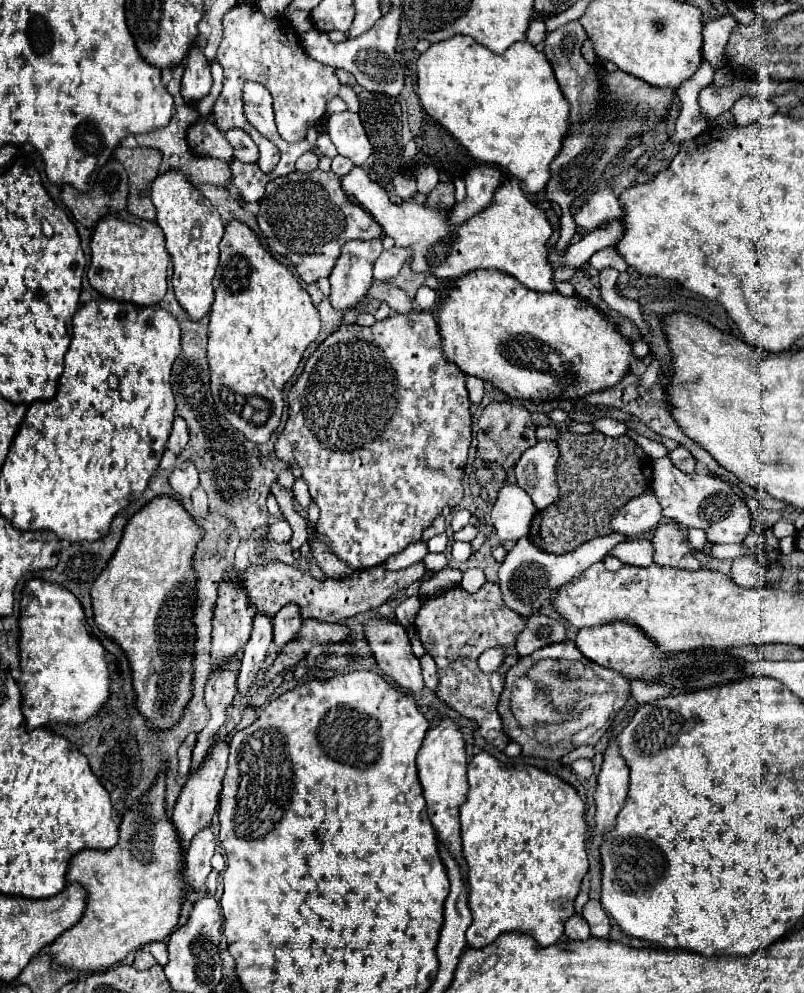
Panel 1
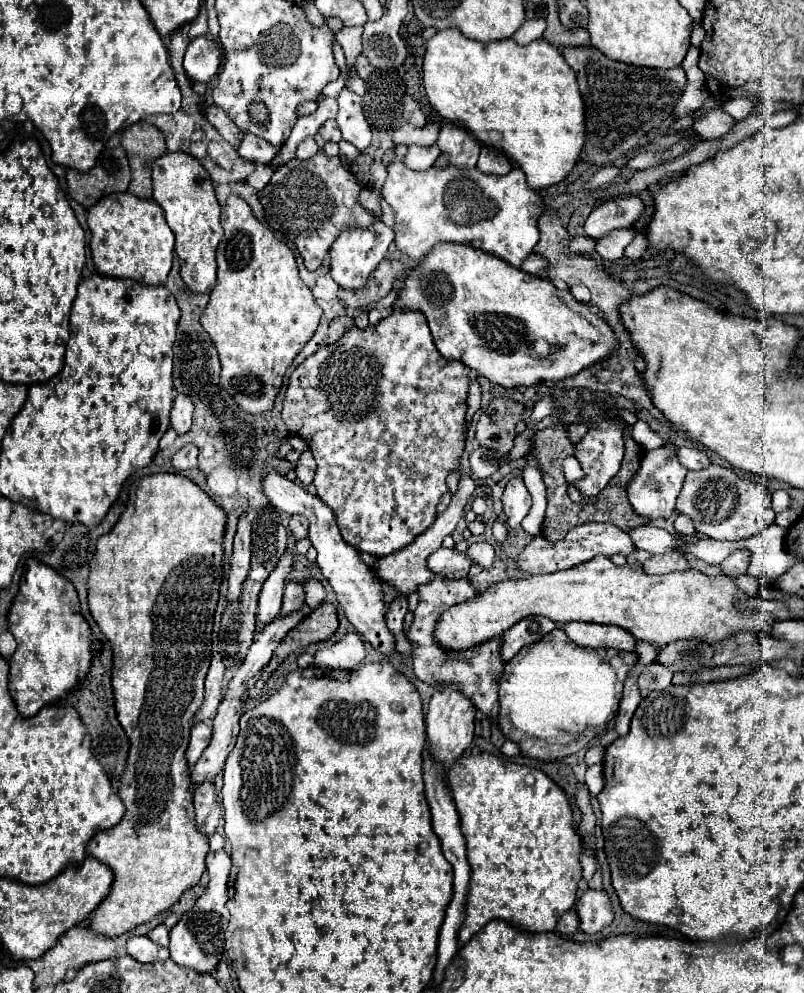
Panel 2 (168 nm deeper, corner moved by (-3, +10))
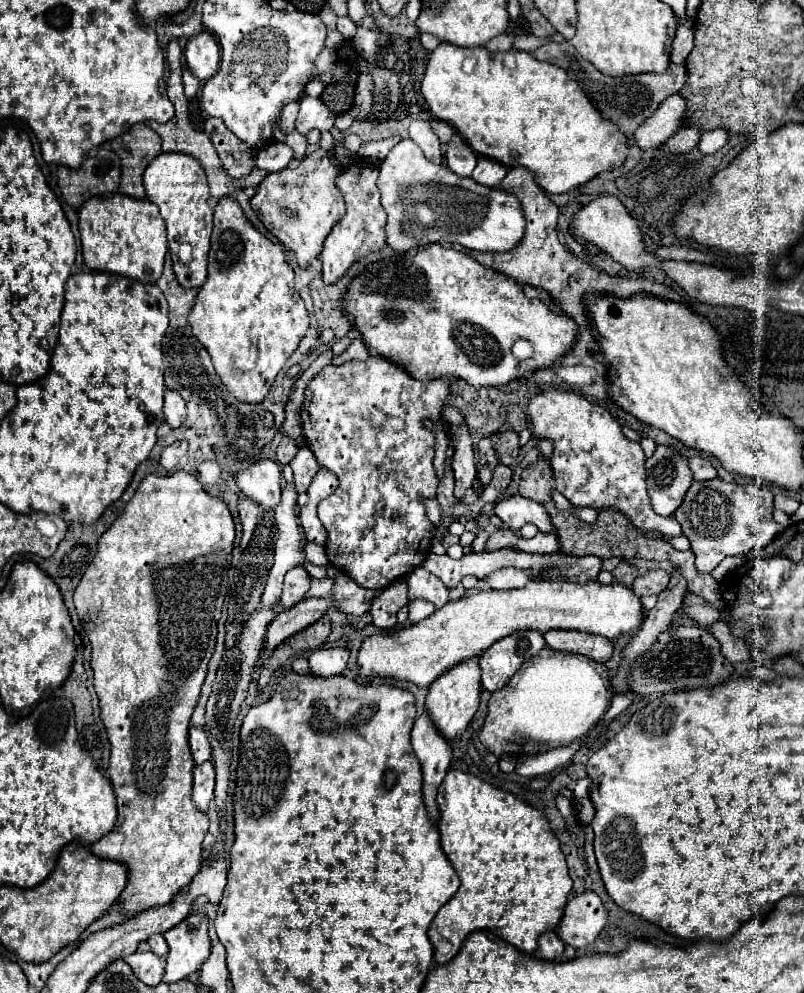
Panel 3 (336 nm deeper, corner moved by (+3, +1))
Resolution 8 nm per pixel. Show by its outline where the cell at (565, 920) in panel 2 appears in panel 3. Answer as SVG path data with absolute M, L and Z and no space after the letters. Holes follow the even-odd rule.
M554 931L550 933L544 933L538 941L538 949L534 953L534 957L538 959L546 959L546 961L556 961L562 957L562 951L564 951L564 943L556 937Z

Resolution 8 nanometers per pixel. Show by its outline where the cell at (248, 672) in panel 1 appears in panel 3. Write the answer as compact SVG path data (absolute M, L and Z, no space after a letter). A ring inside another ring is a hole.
M288 483L282 487L282 499L278 507L274 509L276 513L276 523L278 523L278 541L276 541L276 555L274 555L274 565L270 569L268 581L266 581L266 591L262 595L262 607L276 605L282 593L282 579L286 571L290 571L296 565L302 565L304 561L304 545L306 539L302 535L302 527L298 523L296 515L296 485Z

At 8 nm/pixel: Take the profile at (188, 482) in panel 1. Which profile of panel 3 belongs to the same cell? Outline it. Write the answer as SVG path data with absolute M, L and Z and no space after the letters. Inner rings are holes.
M174 441L172 445L168 445L168 447L162 451L162 455L160 455L160 465L162 465L166 471L172 471L172 469L180 463L180 459L186 455L186 449L188 449L186 441Z

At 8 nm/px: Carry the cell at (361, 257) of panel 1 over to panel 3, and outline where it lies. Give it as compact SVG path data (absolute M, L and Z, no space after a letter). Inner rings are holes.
M356 163L338 173L334 183L340 189L340 193L344 195L346 215L332 227L330 235L324 241L322 253L318 257L322 261L324 283L338 281L356 259L366 257L368 253L376 253L378 249L384 247L386 213L380 205L380 193L376 187L376 179L378 179L378 165L370 165L370 163Z

